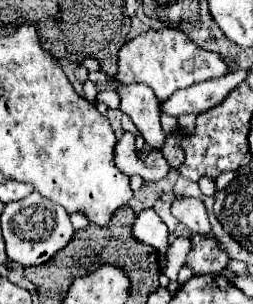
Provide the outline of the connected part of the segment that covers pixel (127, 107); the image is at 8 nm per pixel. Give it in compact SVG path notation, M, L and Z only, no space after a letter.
M94 71L88 77L92 83L114 85L120 95L120 111L126 113L146 143L156 149L164 141L164 131L160 127L160 103L156 101L152 89L146 85L122 85L118 79L106 75L104 71Z

